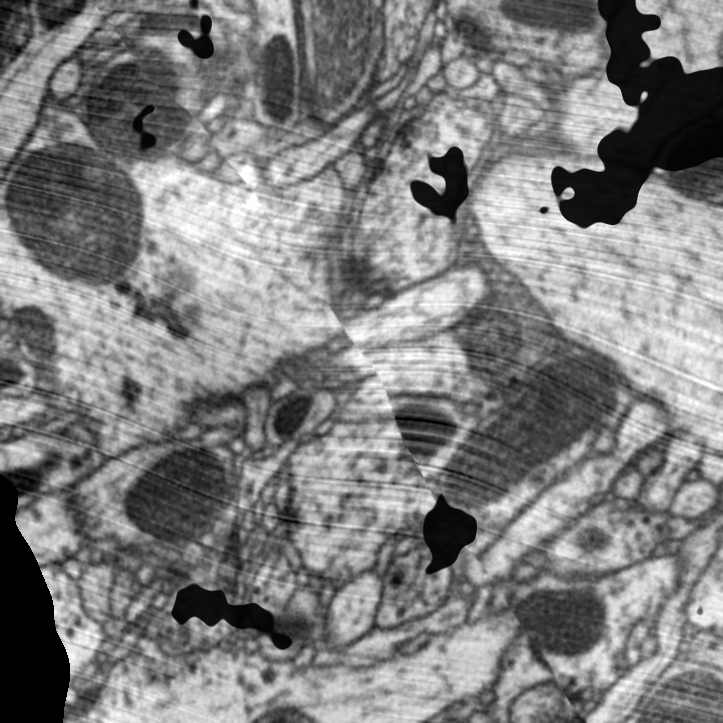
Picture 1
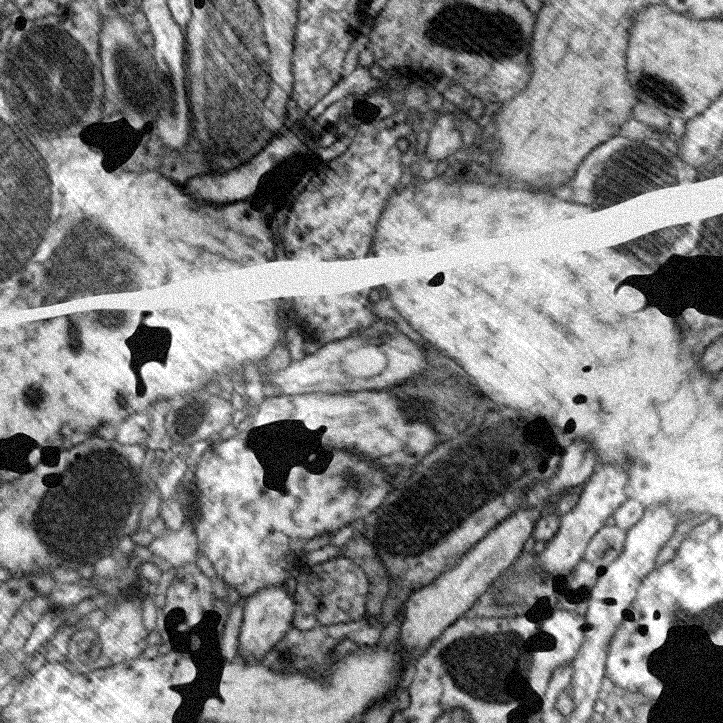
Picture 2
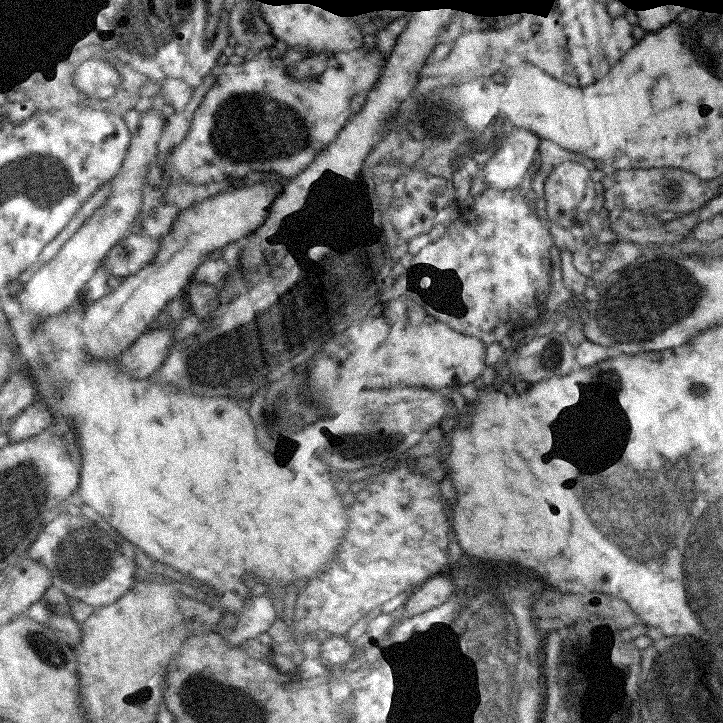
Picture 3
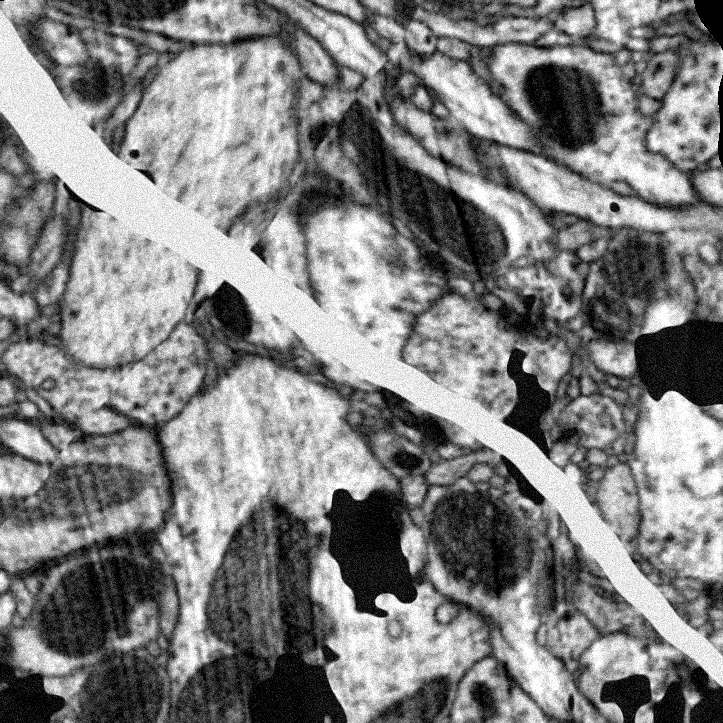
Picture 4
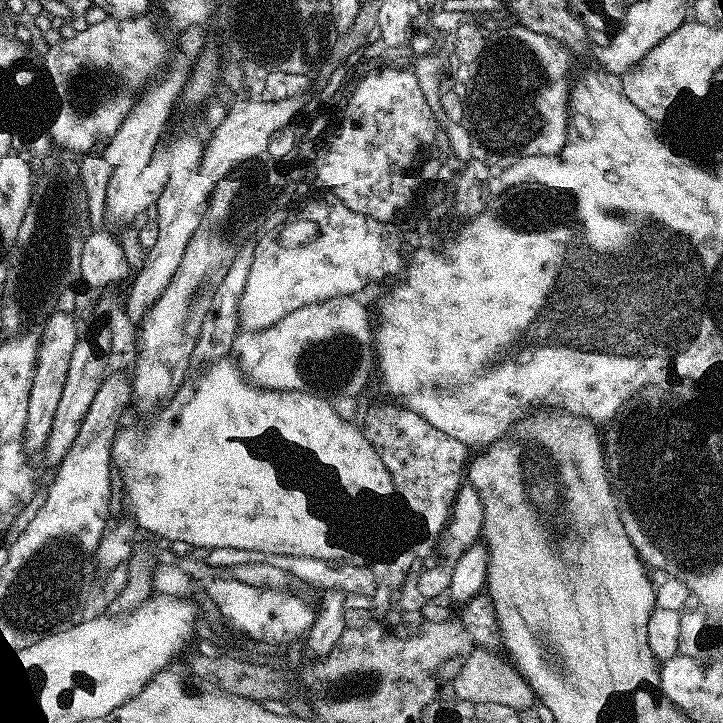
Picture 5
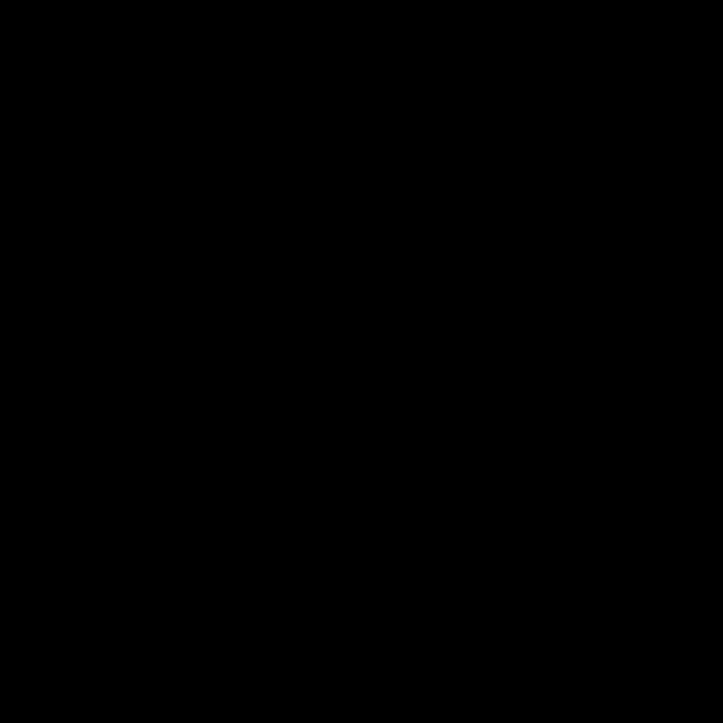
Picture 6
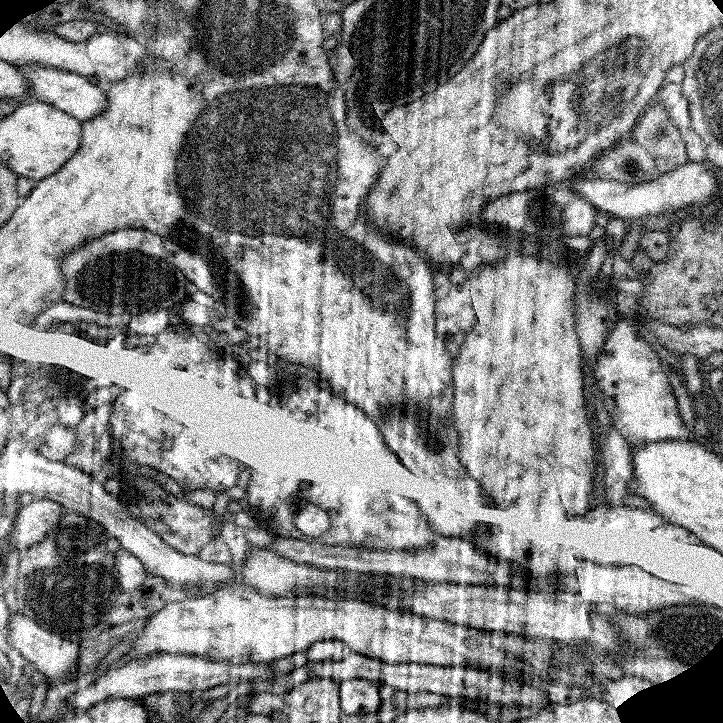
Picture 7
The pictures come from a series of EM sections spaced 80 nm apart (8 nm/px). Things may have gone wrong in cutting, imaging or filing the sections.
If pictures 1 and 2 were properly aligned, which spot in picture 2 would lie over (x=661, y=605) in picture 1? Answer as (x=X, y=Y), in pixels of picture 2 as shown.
(x=576, y=659)

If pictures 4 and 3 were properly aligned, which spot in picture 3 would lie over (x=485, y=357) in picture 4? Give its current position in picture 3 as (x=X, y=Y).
(x=481, y=265)

